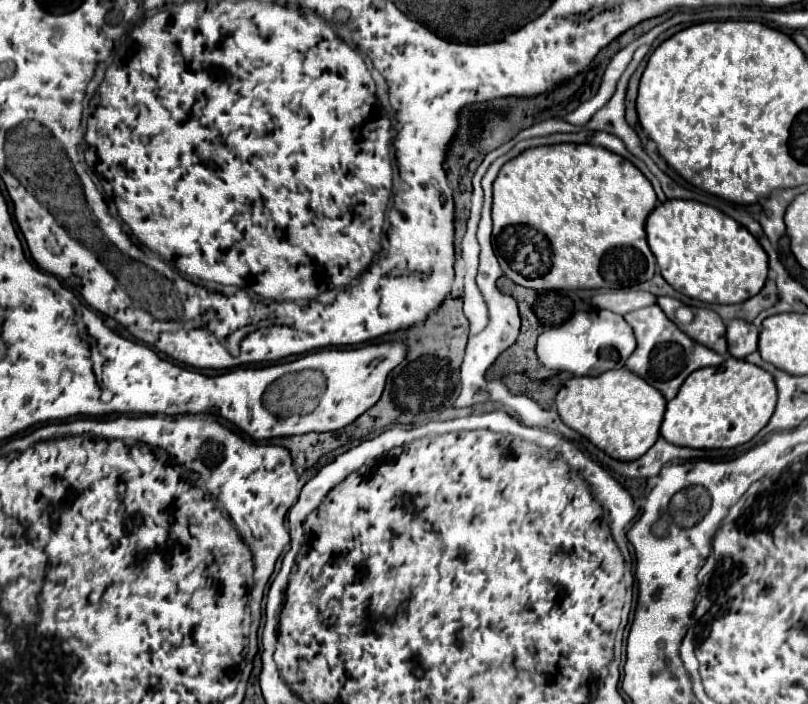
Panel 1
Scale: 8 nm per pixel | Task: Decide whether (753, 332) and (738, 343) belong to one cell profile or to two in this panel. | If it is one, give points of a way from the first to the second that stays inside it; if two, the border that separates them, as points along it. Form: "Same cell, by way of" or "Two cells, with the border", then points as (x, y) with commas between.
Same cell, by way of (745, 349)

